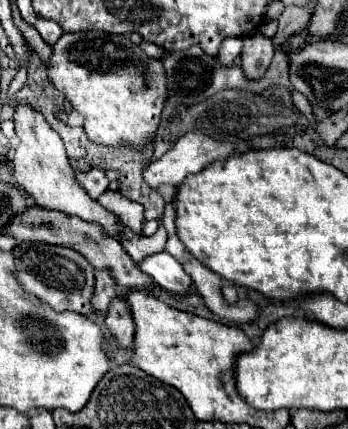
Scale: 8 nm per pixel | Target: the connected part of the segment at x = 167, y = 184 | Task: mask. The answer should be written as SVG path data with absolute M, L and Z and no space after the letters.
M190 131L186 133L184 137L180 137L168 153L164 153L158 161L150 163L148 169L144 171L144 181L152 187L152 189L158 189L166 203L170 202L176 192L176 185L180 181L184 181L186 175L192 175L192 173L198 173L200 169L204 169L208 163L212 161L218 161L218 159L224 159L228 157L230 153L234 153L234 143L220 143L220 141L214 141L212 137L200 133L200 131Z

